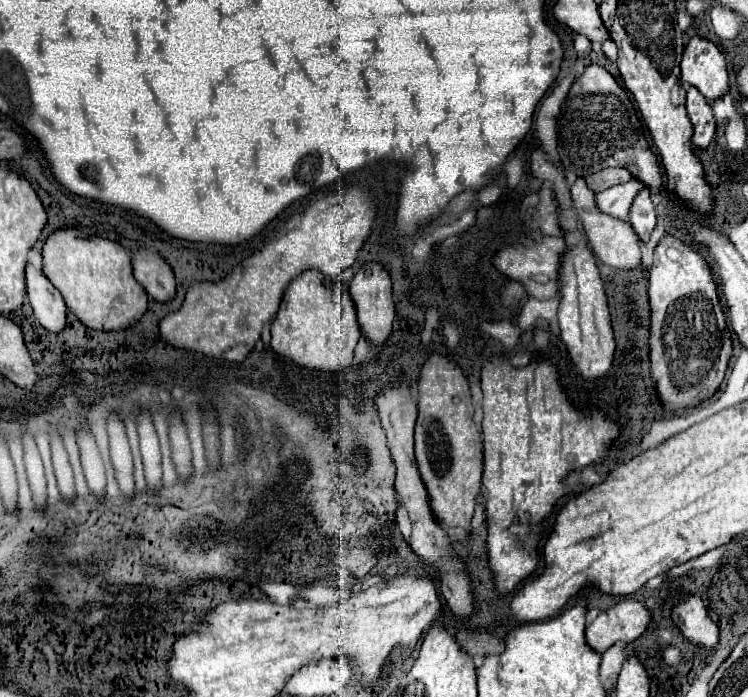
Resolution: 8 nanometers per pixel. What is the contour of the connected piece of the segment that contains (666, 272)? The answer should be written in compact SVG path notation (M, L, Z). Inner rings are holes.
M664 236L654 250L648 294L652 308L650 364L658 394L668 410L698 406L714 396L732 356L726 316L706 260L692 246ZM668 250L676 250L678 260L672 260Z

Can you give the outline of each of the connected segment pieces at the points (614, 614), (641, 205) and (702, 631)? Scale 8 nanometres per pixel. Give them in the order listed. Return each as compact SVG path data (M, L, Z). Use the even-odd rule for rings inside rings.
M626 598L600 612L598 618L586 628L586 638L594 650L604 652L620 640L634 642L636 638L640 638L650 620L652 612L646 608L644 602Z
M642 188L638 192L638 196L634 198L634 204L630 206L628 222L634 228L634 232L640 236L640 240L648 242L648 238L656 226L656 212L654 212L654 204L650 200L648 188Z
M688 596L672 612L682 634L696 646L712 650L718 646L718 626L710 620L704 602L698 596Z

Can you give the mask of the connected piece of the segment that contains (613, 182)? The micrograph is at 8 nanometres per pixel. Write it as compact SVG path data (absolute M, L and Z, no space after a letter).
M606 168L606 170L600 170L596 174L586 176L584 180L586 180L588 188L598 194L602 190L608 190L612 186L618 186L618 184L624 184L624 182L632 180L632 176L624 168Z

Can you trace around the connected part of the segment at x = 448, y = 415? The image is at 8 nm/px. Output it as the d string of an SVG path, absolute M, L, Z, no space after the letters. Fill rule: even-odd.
M430 354L422 364L418 378L418 422L416 422L416 462L420 468L420 476L428 490L430 508L434 512L434 520L444 528L464 528L470 534L470 520L474 516L474 508L480 496L480 480L482 480L482 438L480 430L474 424L474 406L470 388L460 366L450 362L440 354Z

